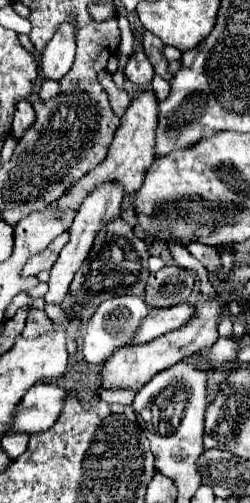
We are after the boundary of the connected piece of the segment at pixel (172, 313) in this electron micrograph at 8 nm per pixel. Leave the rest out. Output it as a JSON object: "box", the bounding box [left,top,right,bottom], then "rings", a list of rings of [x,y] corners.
{"box":[132,304,194,344],"rings":[[[178,304],[172,308],[152,308],[142,320],[132,344],[146,344],[170,330],[178,330],[194,316],[192,304]]]}

